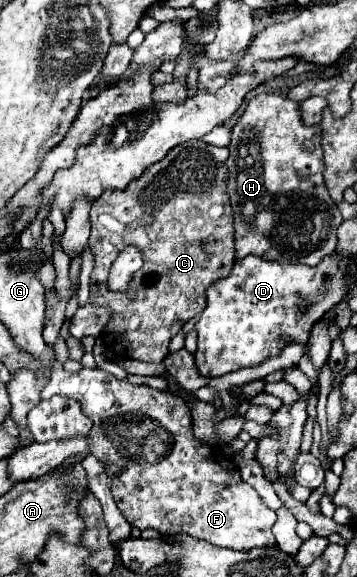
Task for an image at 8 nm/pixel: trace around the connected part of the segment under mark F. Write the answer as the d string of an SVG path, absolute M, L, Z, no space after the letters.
M58 360L50 368L50 382L42 390L42 398L46 400L54 394L78 400L82 404L82 412L94 420L90 430L90 454L104 464L110 478L112 496L132 526L140 530L154 528L162 536L170 538L186 534L238 552L276 546L272 534L276 512L268 510L258 492L240 478L240 472L230 458L194 438L190 408L180 396L154 390L146 384L118 380L104 370L82 368L74 376L72 372L66 372Z

